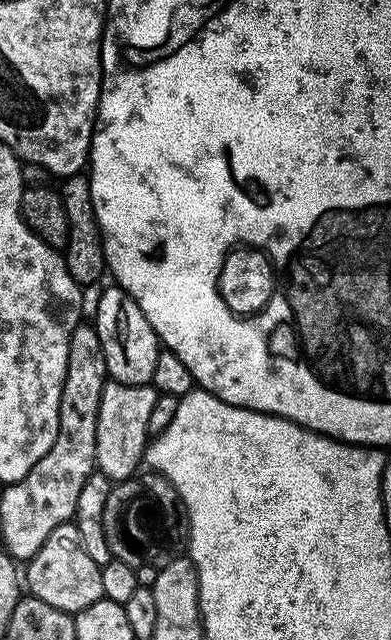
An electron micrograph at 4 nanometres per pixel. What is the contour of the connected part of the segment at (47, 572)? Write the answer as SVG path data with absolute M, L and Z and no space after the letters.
M72 522L62 523L48 537L46 545L33 558L27 559L26 566L26 586L27 589L28 586L32 589L29 590L31 597L46 600L46 604L65 610L67 614L75 616L104 597L101 566L90 560L90 555L80 539L80 533L76 531Z

